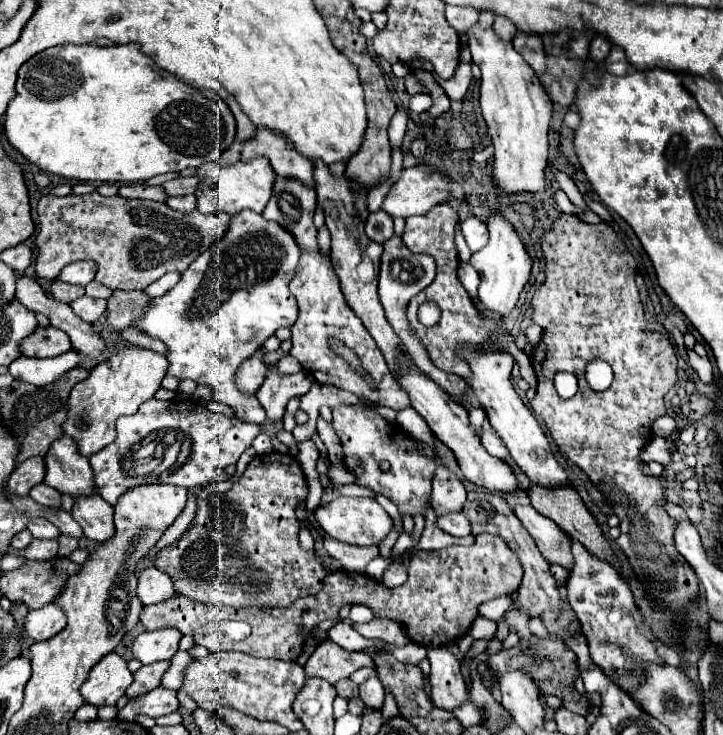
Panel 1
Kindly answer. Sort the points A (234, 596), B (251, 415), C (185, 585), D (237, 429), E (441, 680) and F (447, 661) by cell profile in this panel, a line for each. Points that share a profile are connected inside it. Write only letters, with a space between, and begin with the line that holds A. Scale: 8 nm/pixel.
A C
B
D
E F

